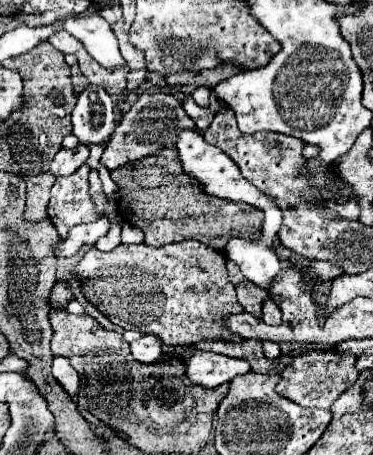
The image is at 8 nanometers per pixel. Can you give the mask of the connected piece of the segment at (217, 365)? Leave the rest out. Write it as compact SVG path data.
M196 351L184 361L188 363L188 379L202 387L216 387L238 375L238 359L224 359L224 355Z

